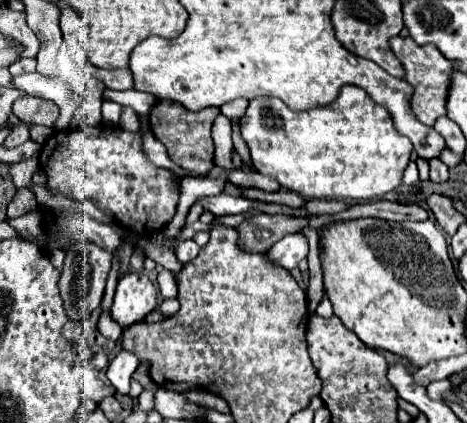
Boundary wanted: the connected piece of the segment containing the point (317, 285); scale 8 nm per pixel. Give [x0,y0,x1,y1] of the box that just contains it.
[302,229,322,311]

